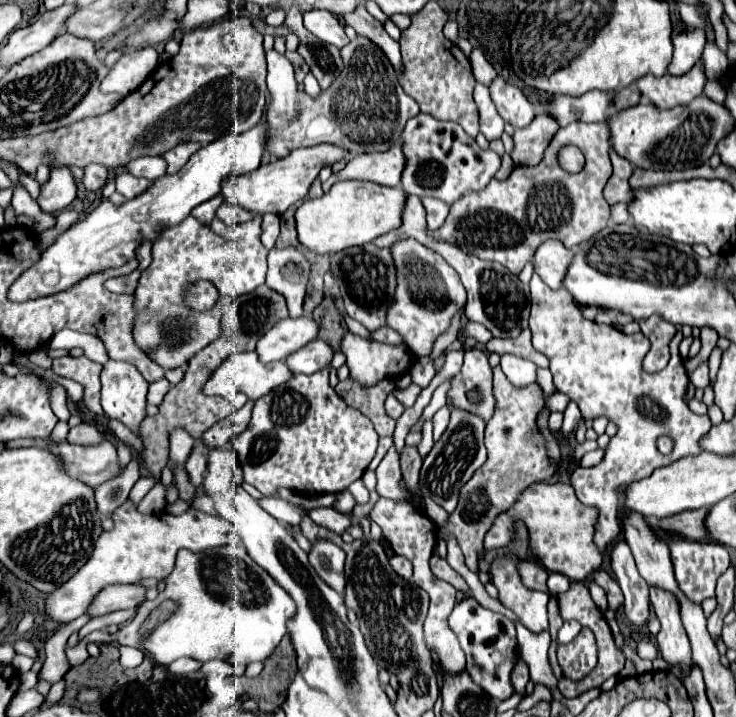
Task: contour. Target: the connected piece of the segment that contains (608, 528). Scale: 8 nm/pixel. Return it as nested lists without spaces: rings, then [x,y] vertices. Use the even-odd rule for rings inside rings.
[[[533,275],[531,279],[531,317],[529,317],[529,327],[533,331],[533,347],[543,353],[549,363],[551,363],[551,373],[553,373],[553,383],[557,387],[557,391],[565,393],[571,401],[575,401],[577,405],[581,403],[581,413],[585,419],[595,419],[595,417],[607,417],[609,421],[613,421],[617,425],[617,433],[615,437],[611,437],[611,443],[605,449],[605,457],[599,465],[585,469],[585,467],[577,467],[571,473],[571,485],[575,489],[575,495],[579,497],[581,503],[595,507],[597,509],[597,527],[595,527],[595,545],[599,547],[601,553],[607,551],[607,547],[621,535],[621,519],[619,519],[619,491],[631,483],[637,481],[641,477],[649,477],[657,467],[663,465],[671,465],[687,455],[699,455],[701,447],[699,447],[699,439],[711,429],[711,421],[709,417],[701,417],[695,415],[687,403],[685,403],[685,391],[689,385],[689,377],[683,365],[683,359],[679,355],[679,343],[683,339],[681,331],[671,339],[669,344],[670,360],[669,365],[659,371],[659,373],[645,373],[641,369],[641,361],[645,357],[645,353],[649,351],[651,343],[643,333],[633,333],[633,335],[625,335],[621,331],[617,331],[613,325],[599,325],[593,323],[589,319],[585,319],[581,315],[579,305],[575,303],[575,299],[571,297],[571,293],[567,293],[565,289],[549,289],[537,275]],[[661,435],[667,435],[673,439],[673,451],[669,455],[663,455],[657,449],[657,439]]]

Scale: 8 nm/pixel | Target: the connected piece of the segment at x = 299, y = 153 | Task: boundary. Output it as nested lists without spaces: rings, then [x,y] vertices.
[[[337,145],[299,147],[299,149],[293,149],[283,159],[275,159],[267,165],[259,165],[253,173],[245,173],[243,177],[229,177],[227,181],[223,181],[221,195],[225,203],[251,211],[253,215],[263,215],[263,213],[281,215],[289,205],[301,201],[307,195],[311,183],[315,181],[315,177],[325,165],[333,165],[335,161],[345,159],[345,155],[347,151]]]

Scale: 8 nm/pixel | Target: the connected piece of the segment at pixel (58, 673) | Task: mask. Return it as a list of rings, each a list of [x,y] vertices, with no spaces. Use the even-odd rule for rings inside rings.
[[[85,613],[83,617],[75,619],[73,623],[63,625],[45,641],[45,645],[43,645],[45,663],[43,663],[43,671],[41,671],[41,677],[45,681],[57,683],[69,671],[69,663],[67,663],[67,658],[65,657],[67,639],[72,633],[78,632],[90,620],[89,614]]]

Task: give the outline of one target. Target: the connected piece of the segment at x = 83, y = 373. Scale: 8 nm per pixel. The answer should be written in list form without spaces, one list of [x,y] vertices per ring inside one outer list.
[[[70,355],[53,359],[53,372],[67,379],[74,380],[83,386],[83,407],[95,415],[105,415],[99,403],[99,369],[103,365],[93,362],[85,355],[75,358]]]

